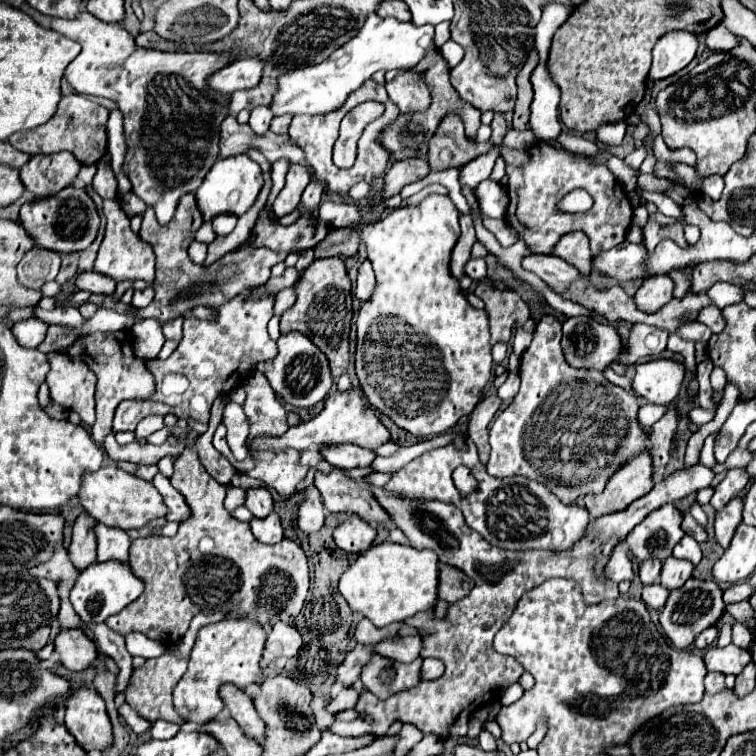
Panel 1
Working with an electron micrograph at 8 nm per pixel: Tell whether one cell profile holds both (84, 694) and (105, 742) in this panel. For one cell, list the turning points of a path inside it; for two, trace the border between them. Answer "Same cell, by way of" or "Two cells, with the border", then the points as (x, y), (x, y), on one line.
Same cell, by way of (88, 724)

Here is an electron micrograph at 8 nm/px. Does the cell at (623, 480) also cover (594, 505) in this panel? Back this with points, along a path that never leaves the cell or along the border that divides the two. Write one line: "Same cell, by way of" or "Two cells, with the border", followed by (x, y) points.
Same cell, by way of (610, 492)

